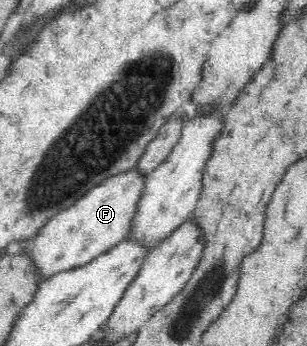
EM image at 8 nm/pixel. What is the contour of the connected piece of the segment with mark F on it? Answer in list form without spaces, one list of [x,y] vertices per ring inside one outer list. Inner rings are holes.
[[[137,166],[102,179],[72,204],[57,211],[57,215],[48,220],[35,238],[26,241],[24,250],[37,264],[43,279],[60,271],[81,267],[126,239],[132,233],[131,227],[143,199],[145,179],[146,175]]]

